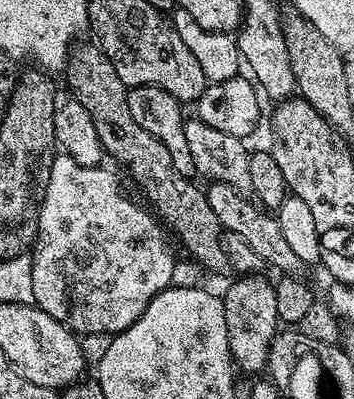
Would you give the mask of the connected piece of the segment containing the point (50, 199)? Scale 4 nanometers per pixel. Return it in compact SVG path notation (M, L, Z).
M64 152L58 153L54 157L51 164L51 176L47 184L47 192L45 193L45 199L43 200L38 216L36 241L31 247L31 257L33 259L31 284L33 285L34 303L43 312L47 312L47 316L59 320L68 330L72 330L78 336L86 336L85 334L105 334L104 336L112 336L120 334L122 330L131 328L131 324L135 324L135 320L139 320L139 316L143 316L147 304L151 304L151 300L157 294L161 294L163 291L169 289L175 282L175 278L173 278L173 254L169 251L169 242L165 239L164 232L160 230L162 227L159 225L158 219L148 209L145 209L145 211L141 207L136 206L121 191L121 186L117 183L112 172L103 169L100 165L84 167L81 164L77 164L71 155Z

